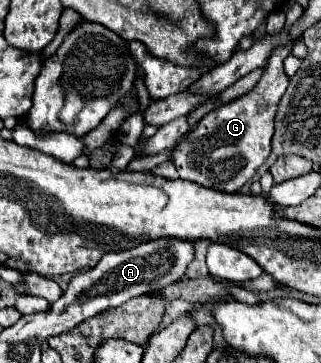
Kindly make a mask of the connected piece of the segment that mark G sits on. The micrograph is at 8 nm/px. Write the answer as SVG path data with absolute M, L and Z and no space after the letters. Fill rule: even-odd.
M292 40L276 46L272 56L268 58L264 76L252 92L208 112L198 122L196 130L178 142L172 162L178 168L182 180L220 192L238 192L266 162L272 150L274 116L278 110L278 102L288 86L288 76L284 74L282 62L290 56L292 46Z

